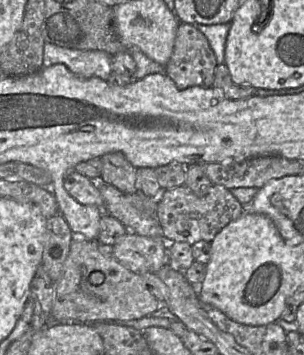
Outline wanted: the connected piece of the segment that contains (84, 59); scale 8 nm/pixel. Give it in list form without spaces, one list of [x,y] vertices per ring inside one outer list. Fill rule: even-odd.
[[[46,42],[44,44],[43,67],[63,64],[81,78],[98,77],[106,81],[113,73],[111,63],[111,55],[104,51],[70,49]]]

